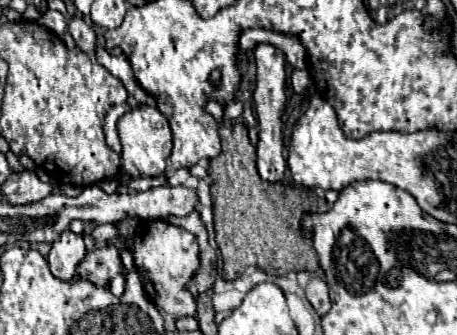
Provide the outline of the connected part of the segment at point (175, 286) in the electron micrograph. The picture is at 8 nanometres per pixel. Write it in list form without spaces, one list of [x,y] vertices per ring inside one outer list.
[[[146,220],[134,234],[134,264],[144,278],[144,290],[150,300],[174,318],[196,316],[196,300],[186,288],[200,268],[200,252],[196,236],[166,220]]]

